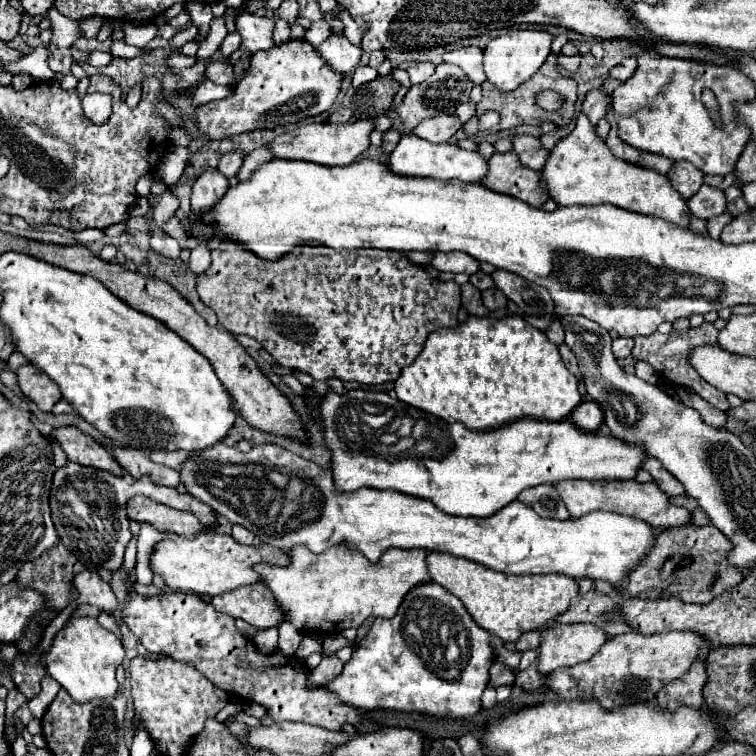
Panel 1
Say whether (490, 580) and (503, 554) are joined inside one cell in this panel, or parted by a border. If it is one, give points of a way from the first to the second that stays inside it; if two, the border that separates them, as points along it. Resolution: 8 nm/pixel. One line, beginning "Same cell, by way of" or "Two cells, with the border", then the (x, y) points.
Two cells, with the border (458, 557), (465, 557), (480, 563), (480, 565), (485, 565), (485, 568), (490, 568), (500, 573), (507, 573), (508, 575), (528, 576), (538, 574)

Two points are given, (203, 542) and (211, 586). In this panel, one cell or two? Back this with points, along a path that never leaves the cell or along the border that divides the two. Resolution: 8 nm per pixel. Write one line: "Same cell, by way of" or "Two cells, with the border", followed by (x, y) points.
Same cell, by way of (214, 551)

